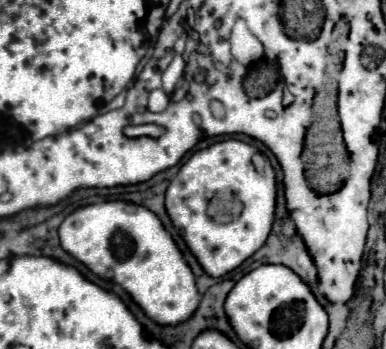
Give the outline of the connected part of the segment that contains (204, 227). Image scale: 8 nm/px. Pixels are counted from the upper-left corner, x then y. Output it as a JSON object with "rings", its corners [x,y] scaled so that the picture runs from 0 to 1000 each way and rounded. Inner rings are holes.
{"rings":[[[622,401],[560,407],[528,430],[503,436],[472,470],[456,510],[440,521],[440,533],[430,544],[430,607],[446,630],[446,648],[461,653],[482,705],[508,734],[508,745],[528,768],[528,779],[554,797],[570,797],[570,791],[601,779],[606,768],[617,768],[637,739],[648,739],[689,693],[705,636],[710,636],[710,596],[715,596],[715,504],[710,504],[705,476],[684,441],[674,441],[658,418],[622,407]],[[560,550],[611,550],[611,562],[622,562],[622,579],[632,585],[632,607],[601,642],[560,642],[560,636],[539,630],[534,590],[539,590],[539,573]]]}

